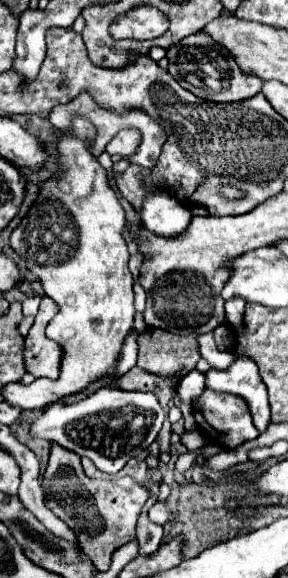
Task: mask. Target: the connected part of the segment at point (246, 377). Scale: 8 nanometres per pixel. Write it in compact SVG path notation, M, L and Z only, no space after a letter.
M237 358L227 370L211 368L207 372L207 388L215 392L229 392L245 398L257 430L265 430L269 424L267 386L259 378L259 368L251 358Z

